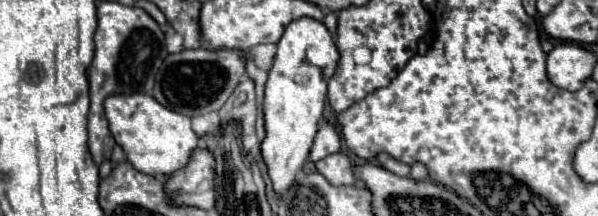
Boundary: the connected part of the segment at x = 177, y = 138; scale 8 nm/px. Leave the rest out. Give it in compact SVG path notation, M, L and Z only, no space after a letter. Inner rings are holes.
M144 93L108 97L104 101L106 117L110 121L110 131L118 145L126 151L128 161L146 175L168 177L184 169L198 147L198 137L192 131L190 117L162 107L154 97Z

